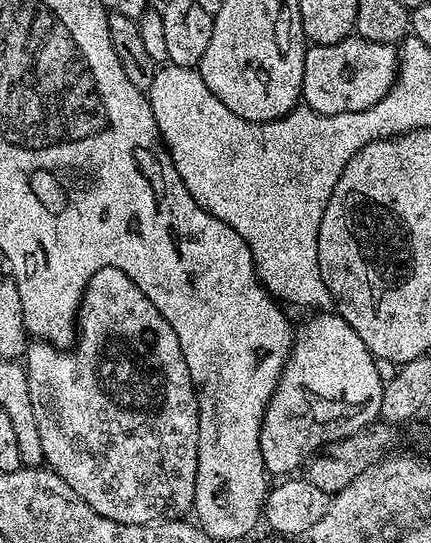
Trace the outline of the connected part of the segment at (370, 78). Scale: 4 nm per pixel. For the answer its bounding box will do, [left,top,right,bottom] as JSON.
[301,37,399,115]

